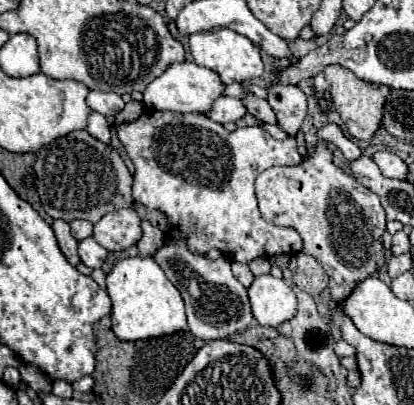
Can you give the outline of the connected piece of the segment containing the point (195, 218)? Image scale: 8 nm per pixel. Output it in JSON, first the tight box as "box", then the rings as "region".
{"box":[118,112,304,264],"region":[[[144,112],[138,120],[120,124],[118,138],[136,168],[132,198],[146,208],[156,208],[166,214],[172,226],[168,230],[168,238],[172,242],[186,244],[192,254],[208,254],[212,248],[218,248],[228,260],[244,264],[276,254],[294,256],[302,250],[302,238],[294,228],[276,226],[260,216],[254,194],[254,180],[258,174],[270,166],[296,166],[304,160],[298,154],[296,140],[292,136],[278,142],[262,126],[246,126],[228,132],[222,124],[210,120],[204,114],[174,112],[172,116],[172,112]]]}

